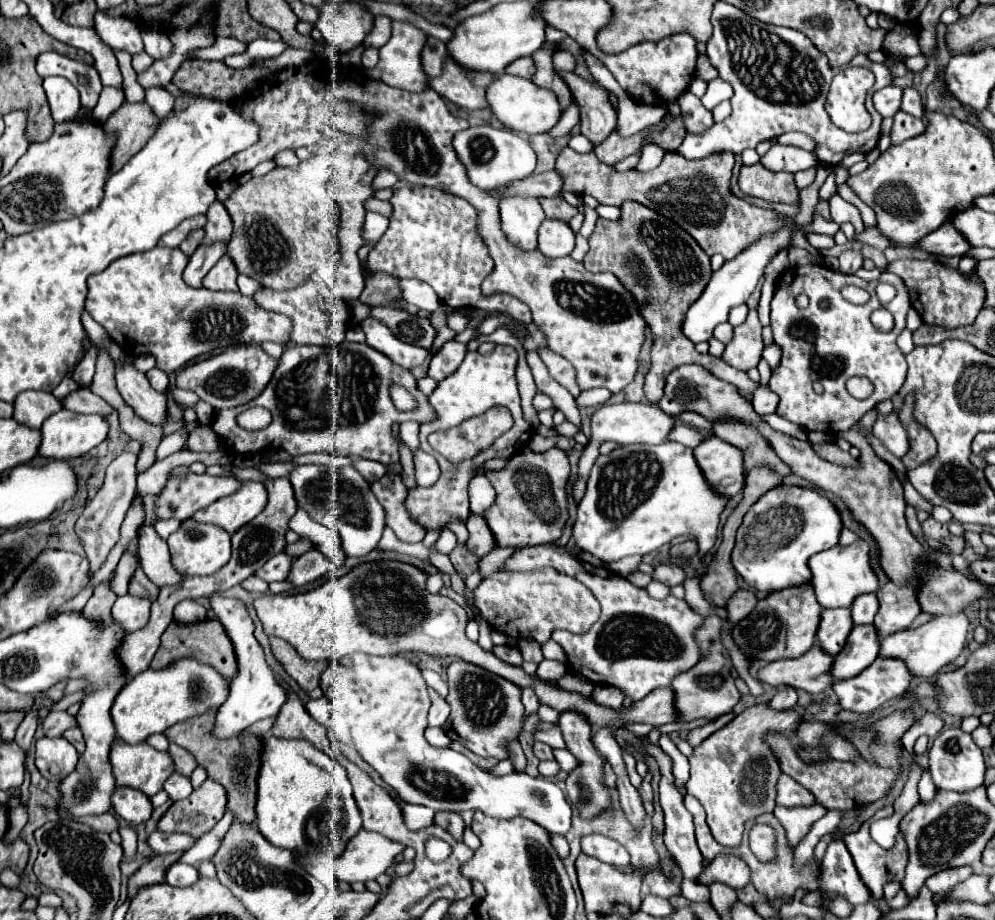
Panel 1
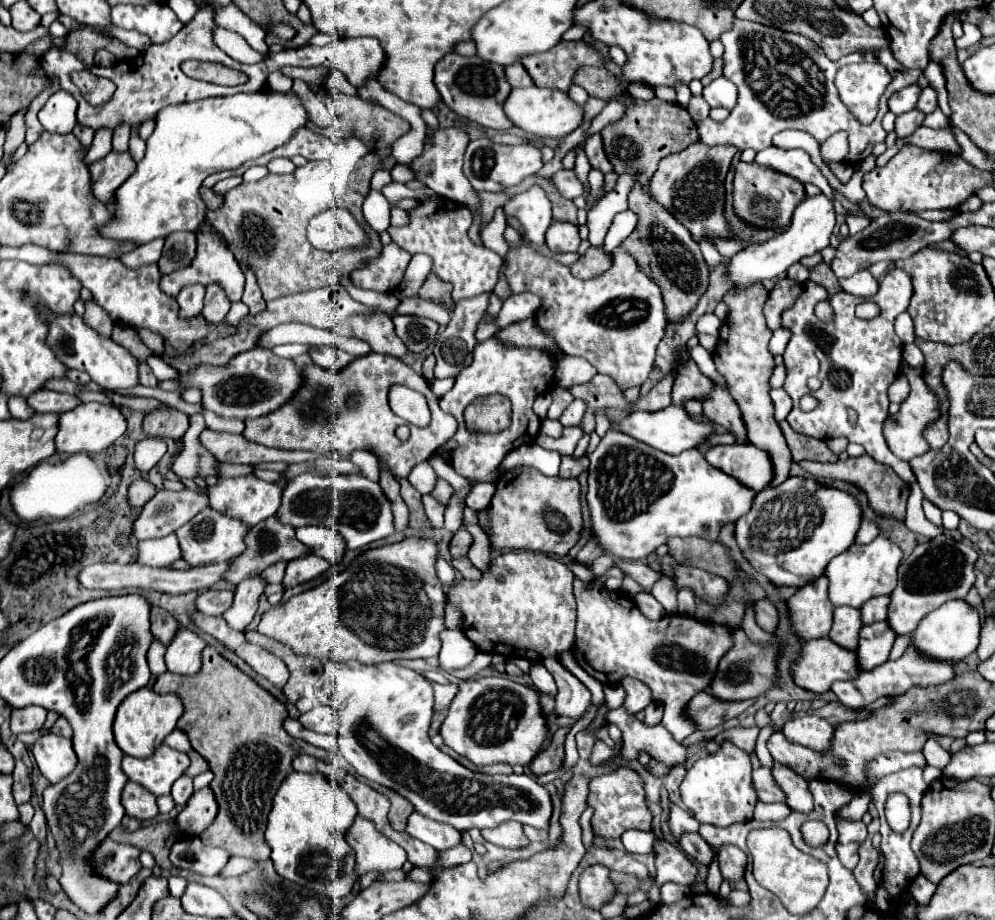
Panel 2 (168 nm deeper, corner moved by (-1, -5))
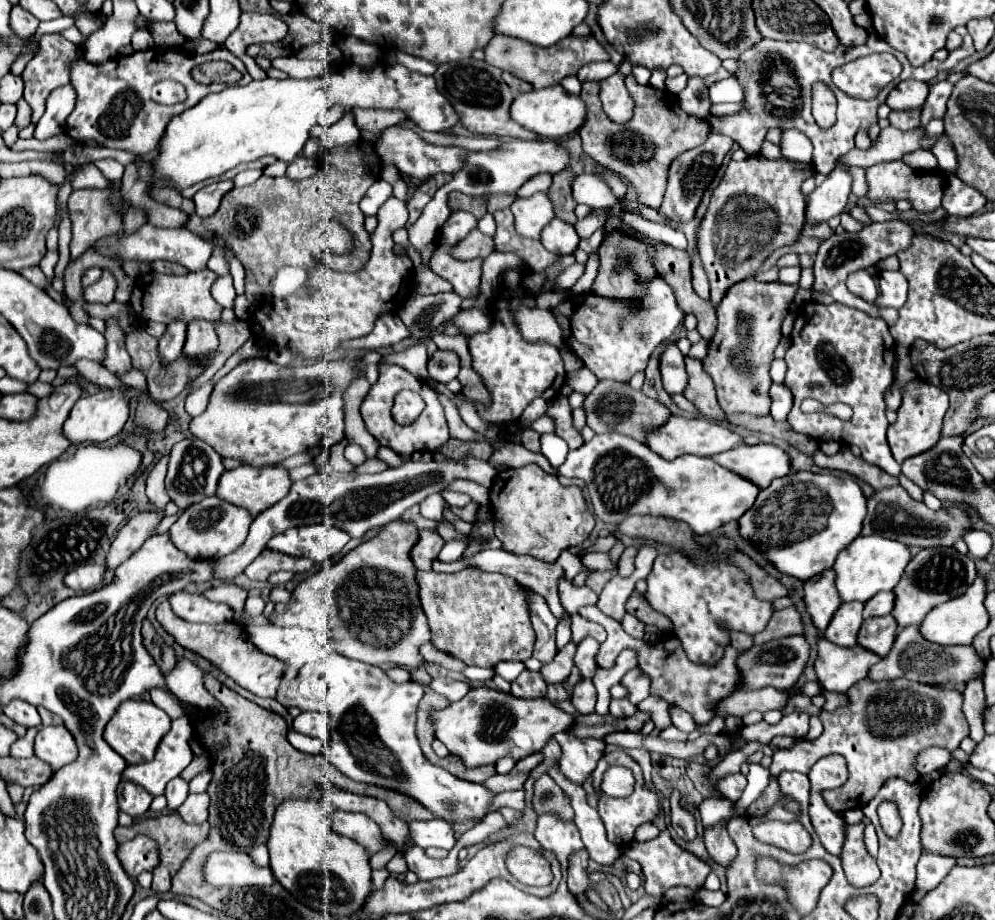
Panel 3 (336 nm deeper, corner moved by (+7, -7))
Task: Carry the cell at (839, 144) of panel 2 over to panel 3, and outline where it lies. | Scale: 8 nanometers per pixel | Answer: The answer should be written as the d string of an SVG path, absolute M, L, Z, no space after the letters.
M887 126L887 128L881 128L877 140L871 142L871 148L867 148L867 150L853 148L849 154L841 156L839 160L845 160L853 166L869 168L877 162L901 160L903 154L917 150L917 148L929 150L933 146L933 142L937 142L937 138L923 138L923 128L901 132L901 130L895 130L893 126Z

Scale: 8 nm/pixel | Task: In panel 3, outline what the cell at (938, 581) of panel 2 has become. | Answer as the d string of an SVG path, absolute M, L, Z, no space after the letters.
M945 546L925 548L917 556L913 556L909 568L905 568L903 578L895 588L897 600L891 614L895 616L899 628L911 624L919 626L931 608L951 598L963 596L965 590L973 584L973 580L975 580L975 560L971 556L963 556L955 548L945 548Z

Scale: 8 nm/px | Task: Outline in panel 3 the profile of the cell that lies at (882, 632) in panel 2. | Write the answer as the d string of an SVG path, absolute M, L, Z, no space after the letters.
M889 614L881 618L867 618L859 630L857 640L861 646L875 652L877 656L885 656L895 642L895 634L897 634L897 622Z

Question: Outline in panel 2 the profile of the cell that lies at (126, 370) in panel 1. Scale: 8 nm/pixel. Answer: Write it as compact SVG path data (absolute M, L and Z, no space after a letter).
M73 314L73 316L61 316L53 318L49 324L49 336L47 336L49 346L57 354L57 358L75 370L87 370L87 374L103 388L107 390L123 390L123 388L135 388L139 384L139 374L137 366L139 360L129 354L129 350L117 346L113 340L99 336L95 330L83 324L83 320Z

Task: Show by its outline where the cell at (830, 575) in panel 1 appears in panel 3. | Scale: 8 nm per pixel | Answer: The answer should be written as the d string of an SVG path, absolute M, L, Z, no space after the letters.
M881 536L855 538L855 542L851 542L837 556L837 562L833 566L833 570L837 572L837 590L843 602L851 602L851 600L867 602L881 590L893 590L897 586L897 580L901 580L901 572L909 564L909 558L913 558L909 546L897 540L889 540Z

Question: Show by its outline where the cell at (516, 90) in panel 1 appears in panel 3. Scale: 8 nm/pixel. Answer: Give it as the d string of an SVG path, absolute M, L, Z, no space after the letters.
M555 84L549 88L519 94L511 104L511 118L515 122L519 122L523 128L527 128L527 130L531 130L543 138L555 140L555 138L563 138L563 136L575 132L577 128L581 128L585 118L587 118L587 108L579 96L567 94L563 90L563 86Z

